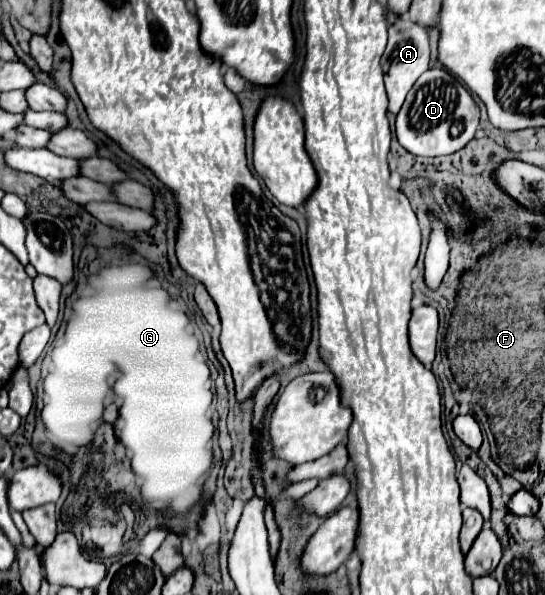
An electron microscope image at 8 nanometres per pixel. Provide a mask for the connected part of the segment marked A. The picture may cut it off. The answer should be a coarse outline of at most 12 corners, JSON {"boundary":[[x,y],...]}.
{"boundary":[[401,17],[389,25],[381,57],[389,111],[429,69],[425,27]]}

